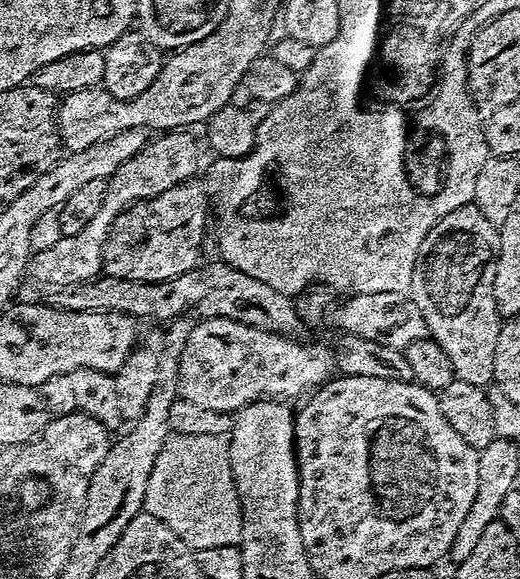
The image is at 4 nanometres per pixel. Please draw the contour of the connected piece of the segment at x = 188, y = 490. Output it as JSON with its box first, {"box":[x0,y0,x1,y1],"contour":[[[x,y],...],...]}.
{"box":[144,435,240,551],"contour":[[[177,435],[158,453],[150,481],[146,485],[144,511],[158,517],[192,551],[211,549],[214,545],[237,545],[240,542],[240,495],[228,460],[228,445],[221,437],[186,437]]]}

